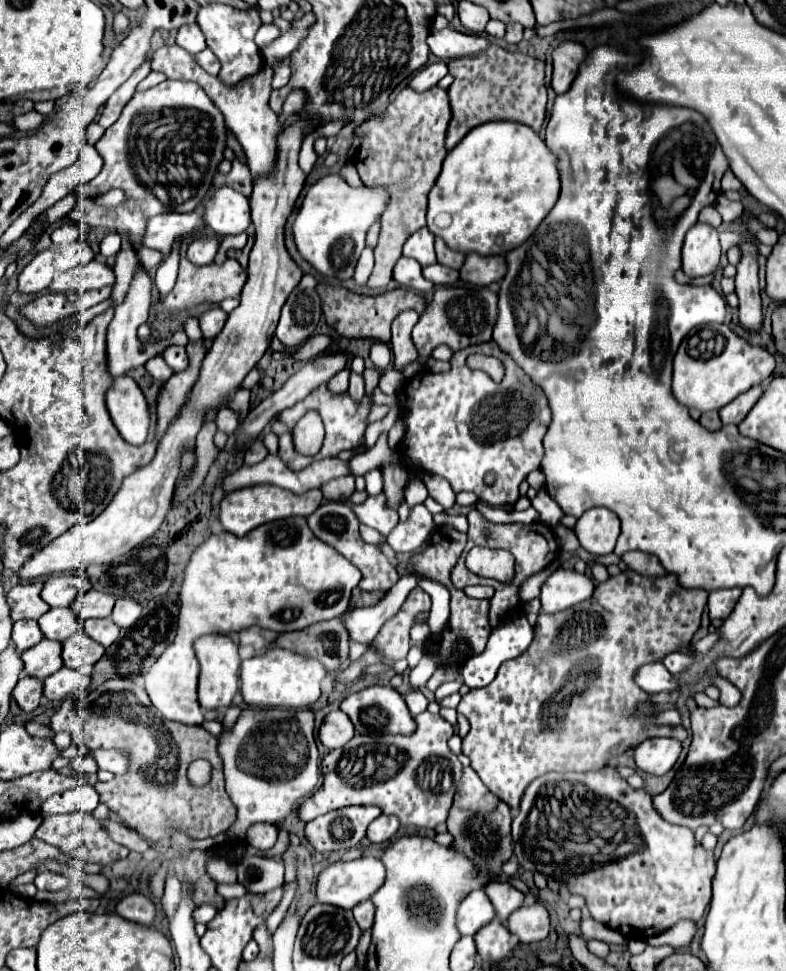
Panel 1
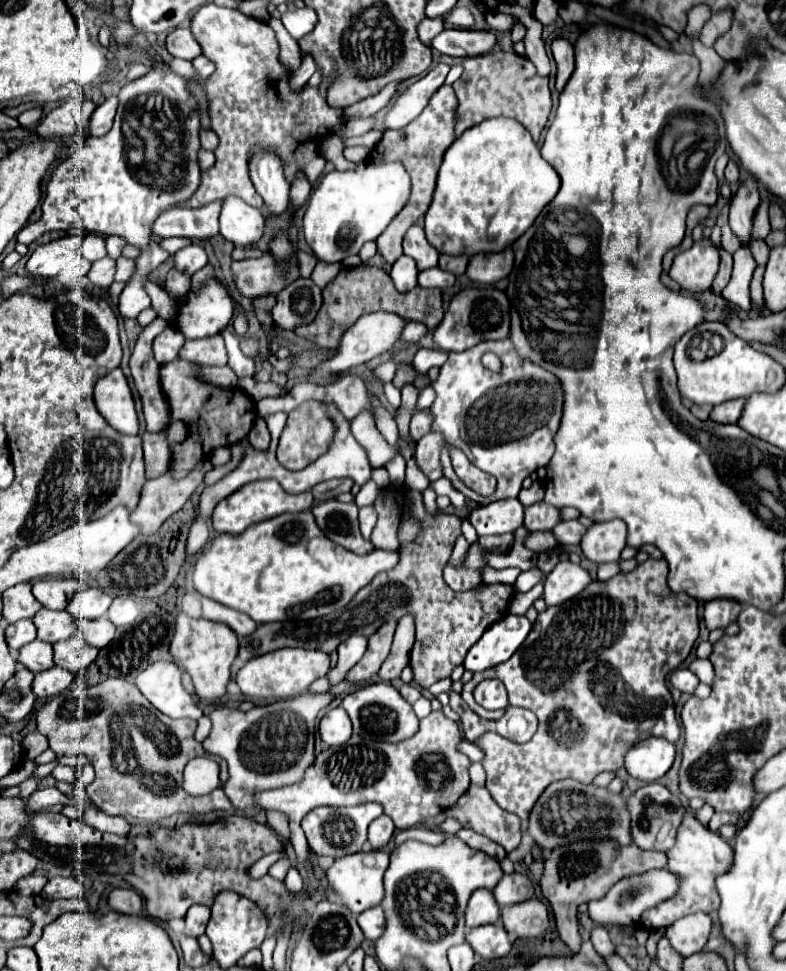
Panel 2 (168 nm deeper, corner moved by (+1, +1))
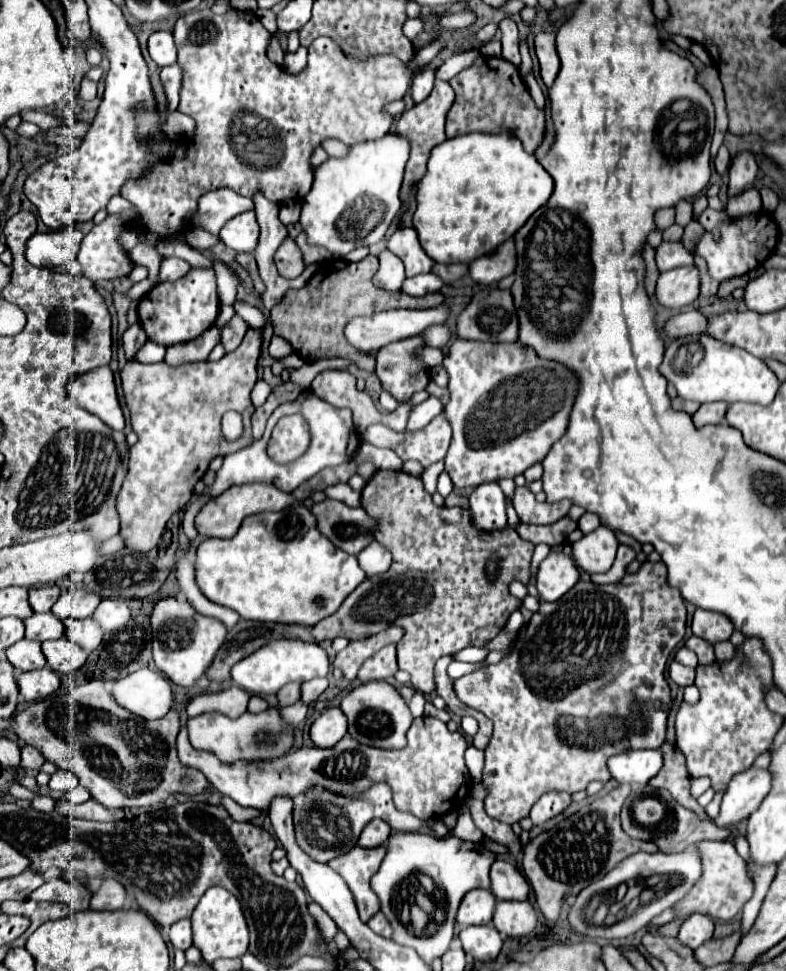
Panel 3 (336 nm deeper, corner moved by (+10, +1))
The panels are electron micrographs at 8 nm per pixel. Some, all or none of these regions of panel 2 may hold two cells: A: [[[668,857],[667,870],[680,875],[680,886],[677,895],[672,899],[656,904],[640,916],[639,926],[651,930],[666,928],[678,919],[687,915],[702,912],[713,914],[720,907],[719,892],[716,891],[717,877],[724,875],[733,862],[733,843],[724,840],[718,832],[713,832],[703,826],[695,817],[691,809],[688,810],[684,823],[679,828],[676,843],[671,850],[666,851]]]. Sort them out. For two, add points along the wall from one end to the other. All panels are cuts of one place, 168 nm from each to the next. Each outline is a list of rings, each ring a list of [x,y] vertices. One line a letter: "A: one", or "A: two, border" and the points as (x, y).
A: one

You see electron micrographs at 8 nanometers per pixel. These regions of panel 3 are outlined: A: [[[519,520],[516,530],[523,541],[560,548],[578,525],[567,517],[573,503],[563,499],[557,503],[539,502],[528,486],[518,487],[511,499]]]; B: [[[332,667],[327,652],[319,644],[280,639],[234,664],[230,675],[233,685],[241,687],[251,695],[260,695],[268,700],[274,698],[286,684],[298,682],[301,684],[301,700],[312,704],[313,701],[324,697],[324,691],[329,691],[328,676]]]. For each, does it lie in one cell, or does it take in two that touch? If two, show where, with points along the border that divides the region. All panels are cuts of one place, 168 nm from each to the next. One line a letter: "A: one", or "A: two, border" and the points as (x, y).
A: two, border (566, 516), (562, 516), (549, 524), (521, 522)
B: two, border (327, 677), (315, 677), (300, 683)

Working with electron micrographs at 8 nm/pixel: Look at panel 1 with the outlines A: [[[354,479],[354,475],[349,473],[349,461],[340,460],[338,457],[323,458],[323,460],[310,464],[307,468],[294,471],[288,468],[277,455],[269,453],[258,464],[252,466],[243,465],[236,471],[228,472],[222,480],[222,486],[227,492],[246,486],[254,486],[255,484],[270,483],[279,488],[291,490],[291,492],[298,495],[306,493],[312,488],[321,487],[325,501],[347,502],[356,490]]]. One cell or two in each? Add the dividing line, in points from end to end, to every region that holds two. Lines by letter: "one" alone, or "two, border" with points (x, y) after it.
A: two, border (349, 474), (333, 477), (320, 486)

